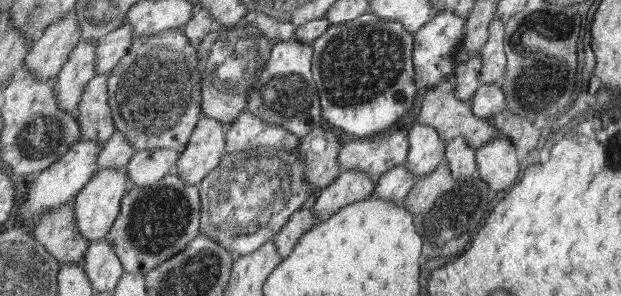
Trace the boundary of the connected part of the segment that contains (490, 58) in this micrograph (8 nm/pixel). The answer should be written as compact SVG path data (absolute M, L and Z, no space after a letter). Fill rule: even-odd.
M496 17L489 27L489 39L479 55L483 58L483 72L481 81L483 84L500 82L507 73L508 58L503 51L507 46L504 44L506 33L505 20Z

